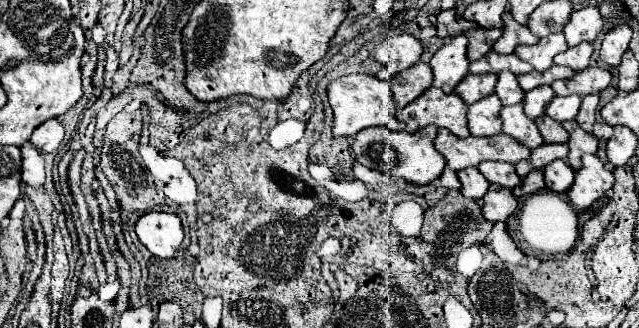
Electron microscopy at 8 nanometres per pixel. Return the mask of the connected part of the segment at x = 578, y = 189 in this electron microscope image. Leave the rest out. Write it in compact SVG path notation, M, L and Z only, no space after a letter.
M585 154L581 160L583 166L575 172L575 184L567 190L567 196L575 208L585 210L613 186L613 174L597 156Z

